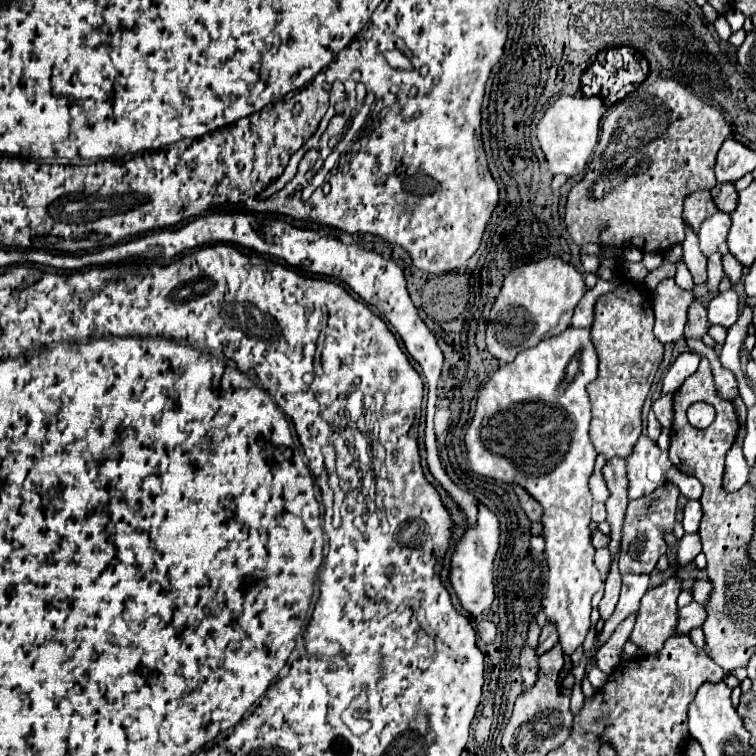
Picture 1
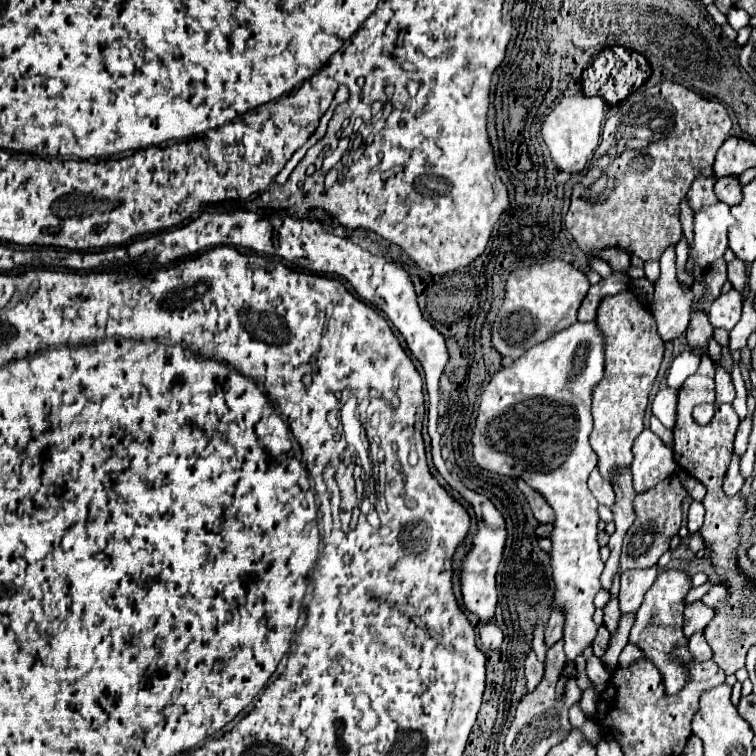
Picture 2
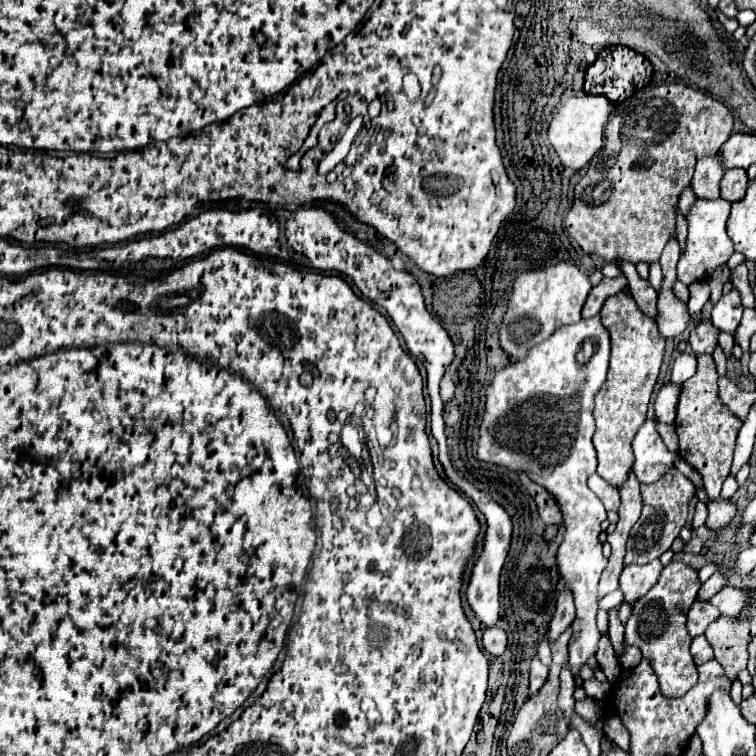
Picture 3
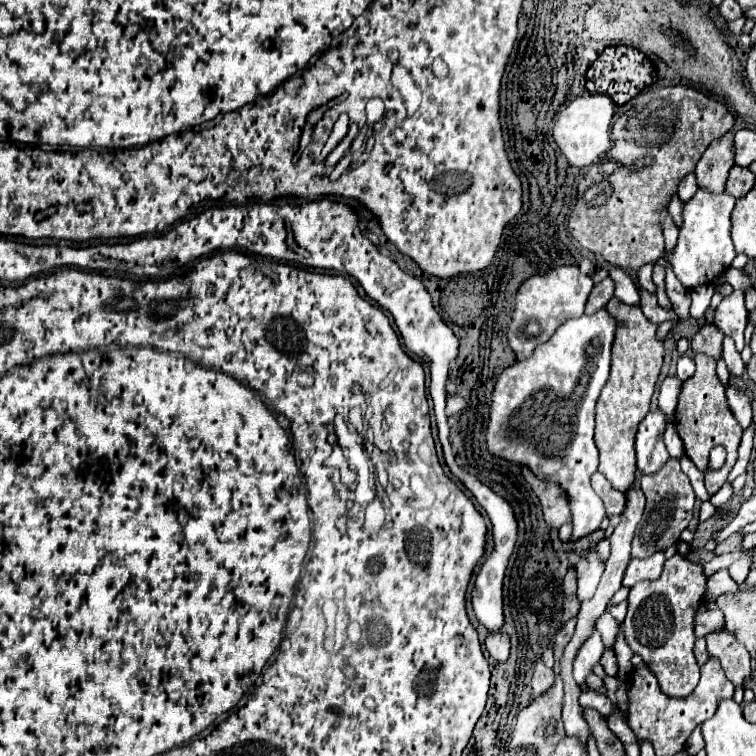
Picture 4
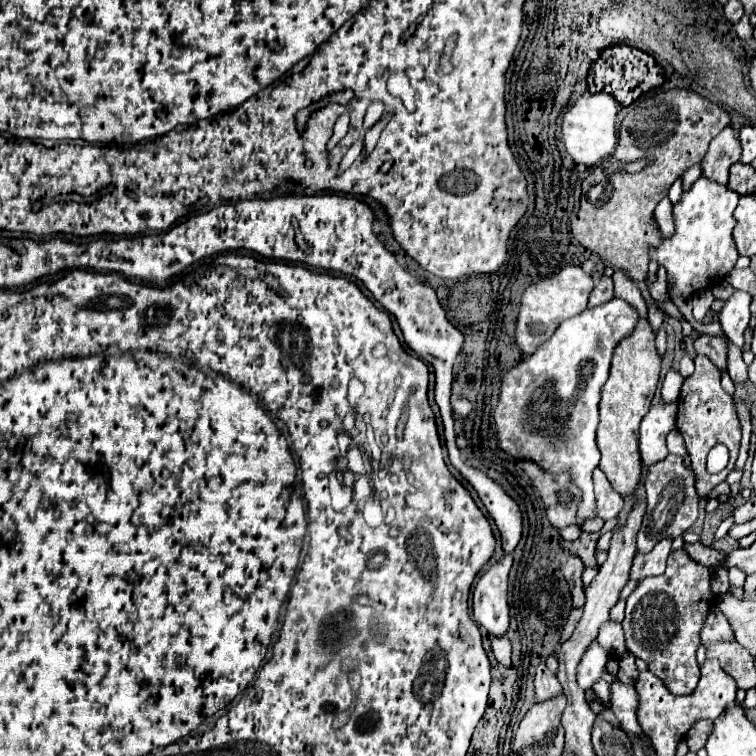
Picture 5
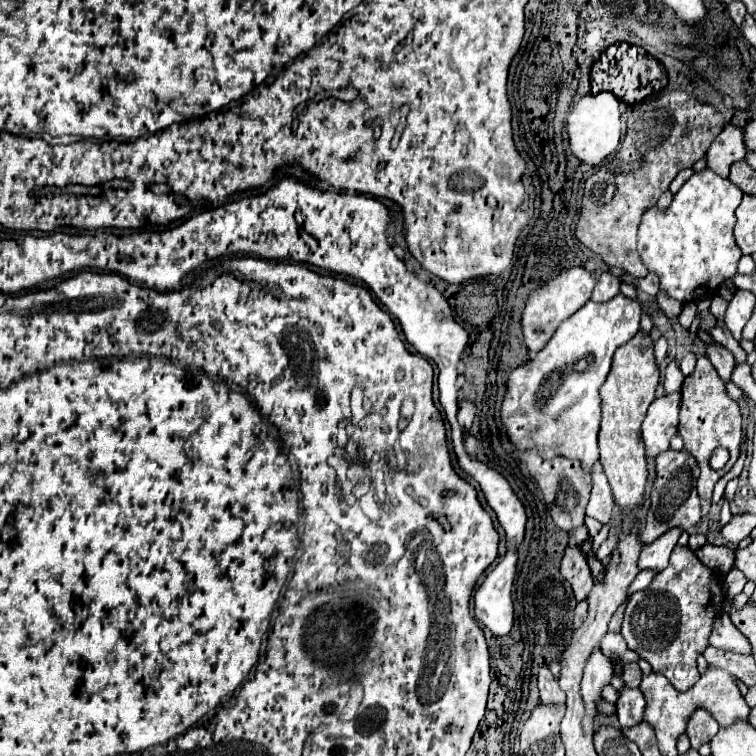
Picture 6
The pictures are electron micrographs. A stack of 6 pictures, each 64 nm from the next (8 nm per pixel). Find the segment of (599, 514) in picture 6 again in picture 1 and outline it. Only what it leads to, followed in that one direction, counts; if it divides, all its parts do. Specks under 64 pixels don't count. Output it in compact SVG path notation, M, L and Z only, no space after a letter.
M599 454L596 458L594 474L590 476L590 492L594 496L594 502L606 502L610 498L610 490L606 488L606 480L602 476L602 466L606 464L604 455Z

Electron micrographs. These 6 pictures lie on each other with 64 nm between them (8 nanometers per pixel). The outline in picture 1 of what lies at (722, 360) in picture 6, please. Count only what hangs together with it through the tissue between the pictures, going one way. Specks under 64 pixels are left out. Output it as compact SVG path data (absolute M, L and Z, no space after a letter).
M692 302L692 308L688 310L688 328L686 328L686 338L702 338L704 334L708 334L708 318L706 318L706 310L700 302Z

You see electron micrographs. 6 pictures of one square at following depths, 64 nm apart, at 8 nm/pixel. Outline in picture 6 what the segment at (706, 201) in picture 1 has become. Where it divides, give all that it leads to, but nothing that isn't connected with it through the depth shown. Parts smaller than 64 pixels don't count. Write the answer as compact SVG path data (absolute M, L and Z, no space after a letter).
M726 124L706 152L708 168L712 168L720 176L728 176L730 166L736 160L744 160L744 152L746 146L744 146L742 130L732 124Z

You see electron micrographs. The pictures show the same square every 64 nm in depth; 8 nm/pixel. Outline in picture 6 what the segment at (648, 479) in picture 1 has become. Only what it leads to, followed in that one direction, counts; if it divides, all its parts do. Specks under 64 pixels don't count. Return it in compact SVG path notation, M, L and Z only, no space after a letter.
M678 390L672 394L664 394L650 404L648 414L642 422L642 440L646 444L648 456L658 456L660 452L670 448L670 440L678 428L680 400L682 394Z

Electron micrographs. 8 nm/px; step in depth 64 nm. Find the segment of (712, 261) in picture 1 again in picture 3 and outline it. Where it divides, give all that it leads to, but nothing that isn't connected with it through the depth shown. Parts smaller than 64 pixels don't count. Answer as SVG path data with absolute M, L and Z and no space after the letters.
M724 266L724 268L718 268L718 270L708 278L708 284L710 284L710 290L712 290L712 298L710 298L712 304L716 304L716 302L720 300L720 296L722 296L722 286L724 286L724 282L728 280L728 276L730 276L730 268Z

